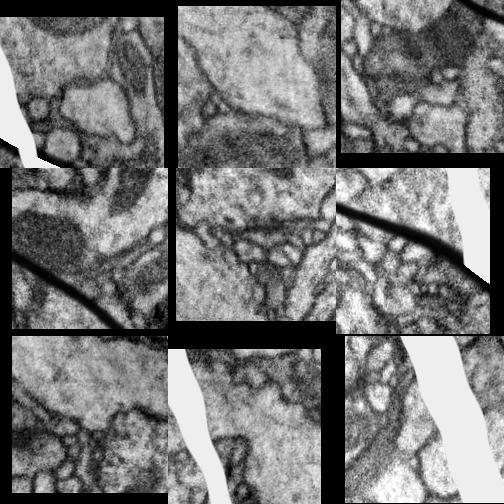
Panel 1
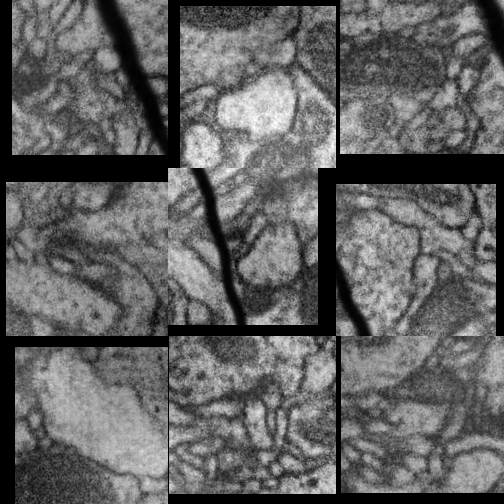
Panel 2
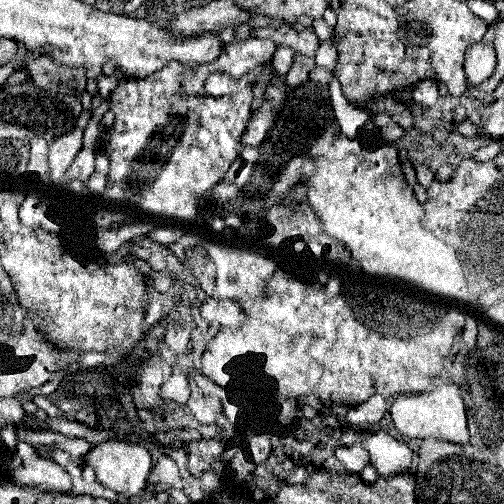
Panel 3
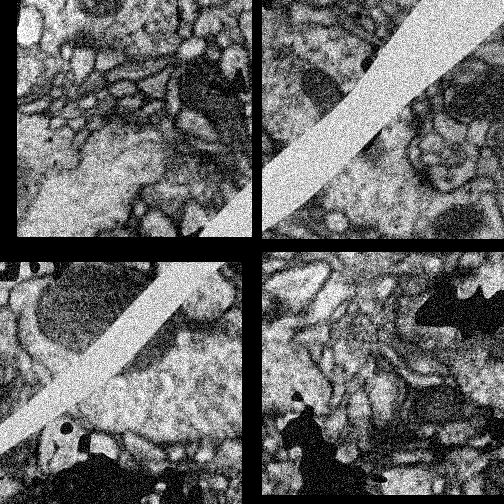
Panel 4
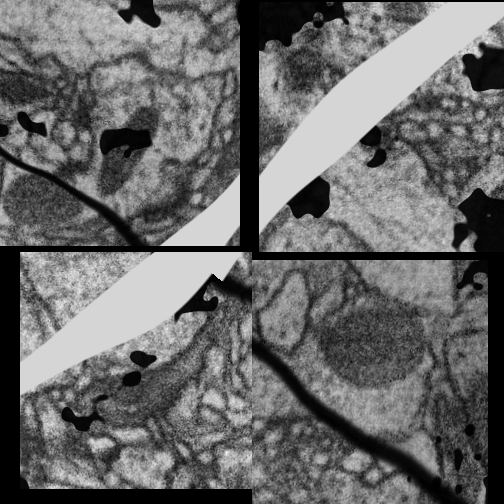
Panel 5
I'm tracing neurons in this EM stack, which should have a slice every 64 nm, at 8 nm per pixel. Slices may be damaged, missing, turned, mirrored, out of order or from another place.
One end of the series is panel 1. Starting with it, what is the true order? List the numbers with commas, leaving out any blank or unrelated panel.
1, 5, 3, 4, 2

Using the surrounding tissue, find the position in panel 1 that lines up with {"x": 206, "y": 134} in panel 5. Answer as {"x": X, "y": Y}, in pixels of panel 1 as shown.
{"x": 202, "y": 499}

